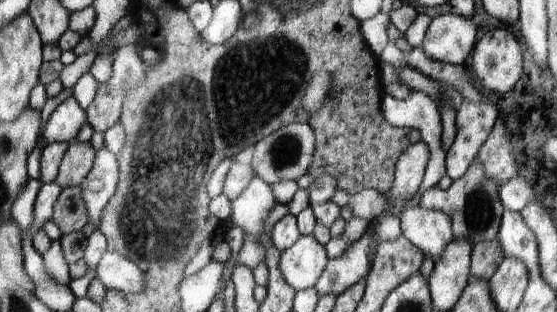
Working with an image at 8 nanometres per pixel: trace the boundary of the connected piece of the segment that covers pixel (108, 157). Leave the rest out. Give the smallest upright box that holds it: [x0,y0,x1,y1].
[83,147,121,229]

